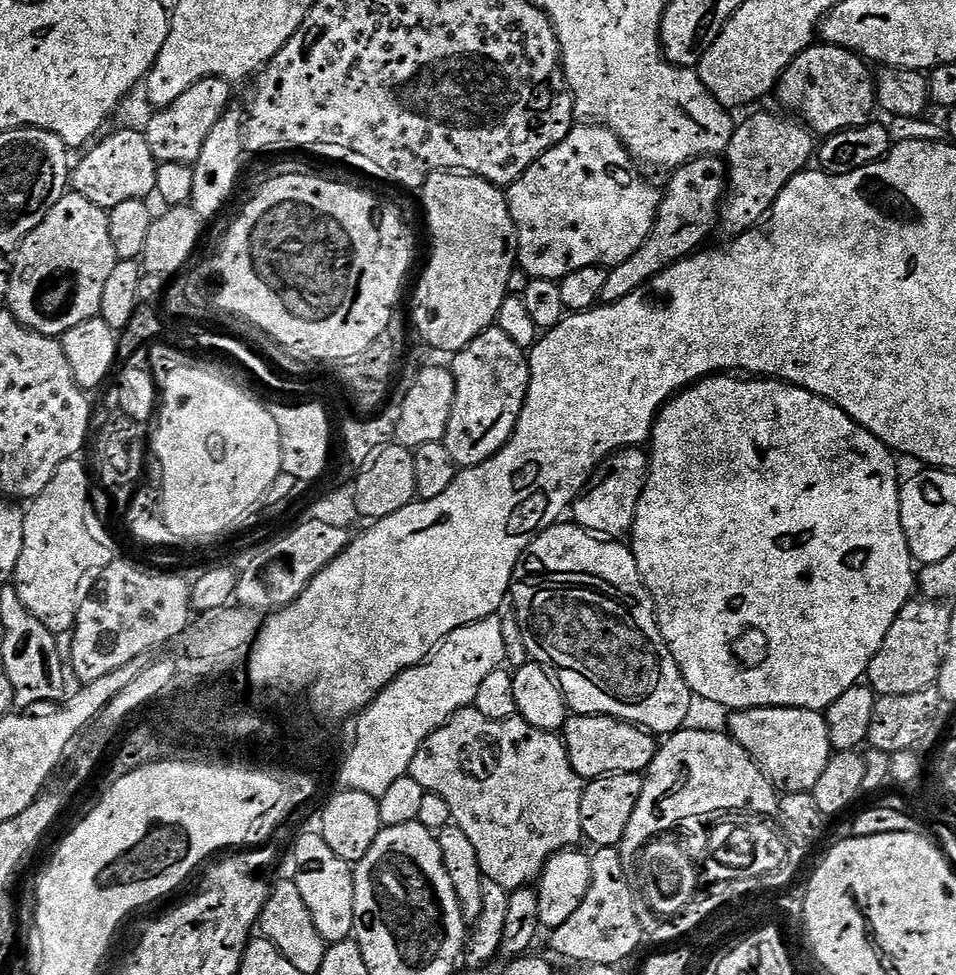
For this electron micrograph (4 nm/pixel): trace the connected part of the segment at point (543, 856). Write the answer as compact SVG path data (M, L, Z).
M463 708L456 712L451 720L445 722L441 728L434 730L420 744L418 754L414 754L414 762L410 762L408 775L422 786L425 792L438 794L450 805L450 814L453 821L465 832L466 838L474 845L474 851L478 854L478 866L484 871L484 878L490 879L504 887L509 892L515 892L517 888L527 888L539 877L544 870L544 864L555 852L563 852L566 848L576 848L582 840L582 794L584 793L585 781L576 773L574 766L570 766L568 747L563 739L555 732L543 732L534 726L530 726L519 715L511 716L509 720L495 720L486 718L475 708Z

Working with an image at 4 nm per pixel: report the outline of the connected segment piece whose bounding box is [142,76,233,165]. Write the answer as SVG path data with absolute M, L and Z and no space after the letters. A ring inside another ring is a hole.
M202 78L190 86L179 98L174 98L170 106L153 111L148 125L143 125L142 131L146 142L150 142L150 154L154 154L157 162L178 162L179 164L195 165L198 154L202 154L202 146L206 146L206 137L218 118L233 107L233 85L227 80L218 78Z

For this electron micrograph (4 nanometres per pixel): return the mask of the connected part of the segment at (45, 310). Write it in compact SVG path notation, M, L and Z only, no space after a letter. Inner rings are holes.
M69 190L11 257L7 311L36 332L63 337L66 330L99 317L103 288L116 262L108 212Z

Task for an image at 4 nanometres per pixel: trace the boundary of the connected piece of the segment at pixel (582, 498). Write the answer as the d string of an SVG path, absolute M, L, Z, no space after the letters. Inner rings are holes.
M643 447L623 448L602 461L596 473L588 479L583 493L577 496L570 516L580 527L601 538L624 538L634 526L638 498L648 480L649 453Z

